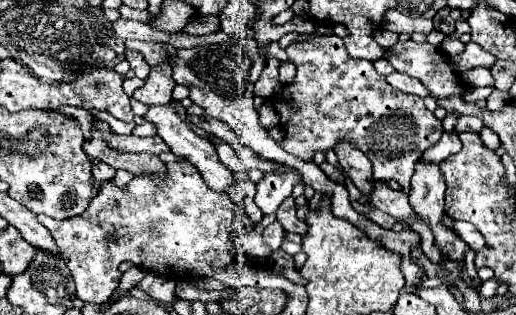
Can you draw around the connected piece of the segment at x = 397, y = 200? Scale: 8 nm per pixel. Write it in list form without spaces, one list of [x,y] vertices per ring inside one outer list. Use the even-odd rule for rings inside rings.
[[[372,180],[372,184],[374,184],[374,190],[370,192],[370,204],[374,208],[378,208],[386,214],[392,214],[400,222],[414,216],[414,210],[408,202],[408,194],[404,194],[402,190],[392,190],[386,182]]]

